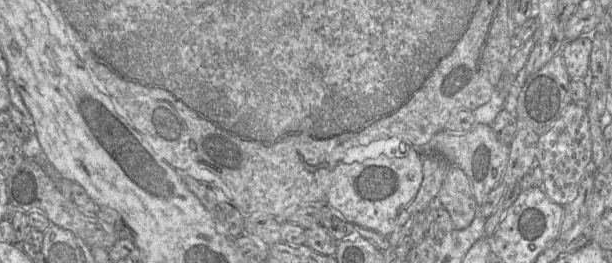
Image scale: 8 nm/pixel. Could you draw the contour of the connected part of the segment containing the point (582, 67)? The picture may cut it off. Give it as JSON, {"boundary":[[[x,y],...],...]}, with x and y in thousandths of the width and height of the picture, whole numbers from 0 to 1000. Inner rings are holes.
{"boundary":[[[949,137],[936,156],[925,160],[917,209],[925,270],[933,300],[958,300],[964,262],[964,202],[967,152],[964,137]]]}

